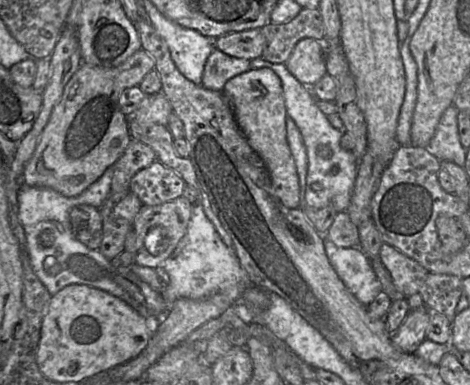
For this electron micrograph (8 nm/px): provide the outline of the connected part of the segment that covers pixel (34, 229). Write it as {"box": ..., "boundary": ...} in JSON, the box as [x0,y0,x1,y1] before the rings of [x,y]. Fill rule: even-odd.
{"box":[17,165,162,333],"boundary":[[[114,165],[108,167],[101,177],[74,197],[64,196],[50,188],[32,187],[20,182],[17,196],[18,219],[25,232],[26,249],[31,268],[51,296],[70,284],[84,284],[98,288],[122,299],[146,317],[152,324],[154,333],[162,317],[150,315],[142,304],[115,282],[113,261],[108,260],[99,250],[88,248],[72,234],[69,221],[70,210],[83,204],[100,209],[110,194],[113,171]]]}

